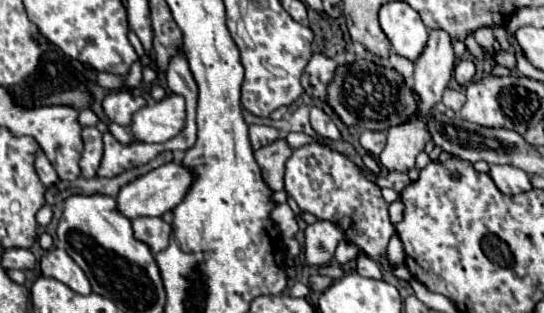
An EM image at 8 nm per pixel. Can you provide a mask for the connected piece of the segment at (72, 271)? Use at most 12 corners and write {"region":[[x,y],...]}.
{"region":[[49,249],[39,261],[45,277],[55,277],[81,295],[91,285],[81,267],[63,251]]}

